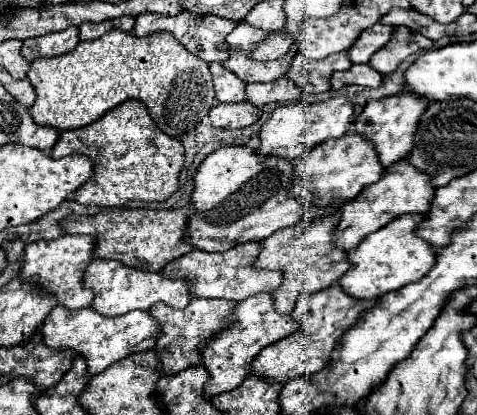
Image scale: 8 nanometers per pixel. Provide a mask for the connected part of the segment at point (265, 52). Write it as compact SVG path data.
M276 35L276 37L268 37L264 43L260 43L260 47L256 47L254 51L254 59L258 61L270 61L270 59L280 59L288 49L290 49L292 39L288 35Z

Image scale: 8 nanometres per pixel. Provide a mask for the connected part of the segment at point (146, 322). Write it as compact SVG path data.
M54 307L40 327L42 341L54 349L74 349L88 359L88 373L98 375L110 365L122 361L130 353L146 351L156 345L160 327L148 311L132 311L122 317L104 317L92 307L80 311L66 311L66 307Z

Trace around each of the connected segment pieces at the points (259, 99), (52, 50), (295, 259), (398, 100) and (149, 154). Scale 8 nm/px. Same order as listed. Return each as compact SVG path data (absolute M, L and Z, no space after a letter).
M282 77L272 83L250 83L246 85L246 99L258 107L266 103L294 103L300 99L300 89Z
M68 27L64 31L54 31L46 33L42 37L32 37L26 39L22 45L22 55L28 61L34 61L38 57L52 57L52 55L62 55L66 51L72 51L78 45L78 27Z
M328 215L324 219L316 219L314 223L296 223L288 229L276 231L264 241L264 249L256 259L256 267L262 269L278 269L284 273L282 285L272 293L274 295L274 305L278 313L292 313L296 305L296 297L302 291L314 293L320 289L326 289L334 285L350 267L348 263L348 253L336 247L334 243L334 229L338 225L336 215Z
M414 93L390 95L384 99L366 103L364 111L358 115L354 125L356 125L358 133L362 133L364 137L374 141L382 165L388 167L388 165L404 159L410 153L410 147L414 147L414 131L418 129L418 119L422 117L422 111L426 111L426 107L428 107L428 101L422 99L420 95L414 95Z
M124 101L98 121L72 131L62 131L52 147L52 157L72 153L88 155L94 161L94 175L76 191L76 201L84 205L122 207L128 201L166 201L176 193L184 167L184 145L156 127L142 101Z

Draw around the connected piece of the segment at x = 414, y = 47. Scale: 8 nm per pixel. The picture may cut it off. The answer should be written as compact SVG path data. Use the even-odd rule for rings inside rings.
M396 27L394 37L386 47L376 51L370 59L370 67L374 67L382 75L390 75L398 69L398 65L410 57L412 53L432 49L432 41L420 33L412 33L406 27Z

